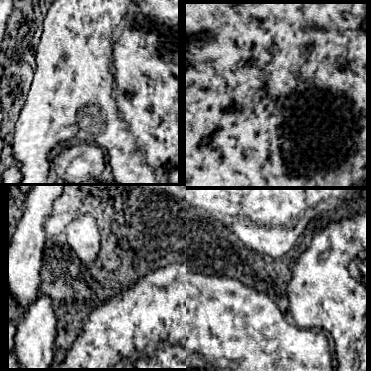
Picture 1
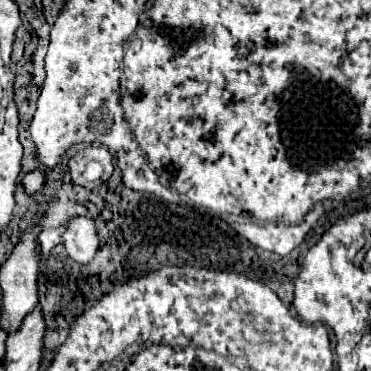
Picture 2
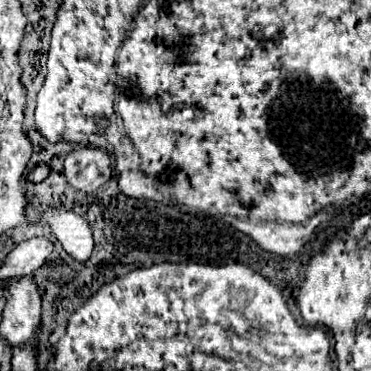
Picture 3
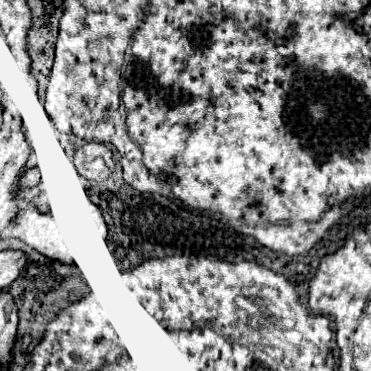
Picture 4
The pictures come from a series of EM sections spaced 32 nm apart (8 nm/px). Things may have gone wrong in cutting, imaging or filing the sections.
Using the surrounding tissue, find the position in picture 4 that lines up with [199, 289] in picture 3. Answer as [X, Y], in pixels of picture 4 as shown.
[214, 282]

